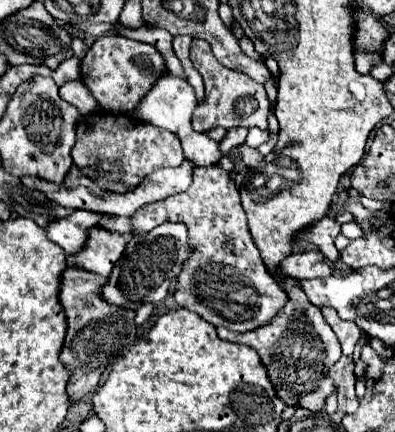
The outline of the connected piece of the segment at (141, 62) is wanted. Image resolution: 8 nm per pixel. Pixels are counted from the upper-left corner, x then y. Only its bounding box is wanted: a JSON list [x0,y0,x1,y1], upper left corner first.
[81,33,167,113]

